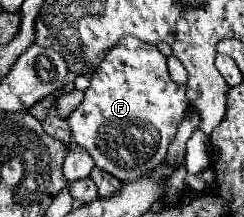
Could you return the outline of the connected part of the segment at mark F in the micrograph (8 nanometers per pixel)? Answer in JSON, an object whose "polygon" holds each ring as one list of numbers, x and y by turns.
{"polygon":[[121,39,121,43,117,43,109,55,105,55,101,65,91,75,83,103,67,117,67,123,71,127,73,139,93,157,97,167,121,181,135,181,165,161,167,147,175,139,177,127,183,121,187,109,189,101,185,97,185,85,171,81,165,55,141,39]]}

